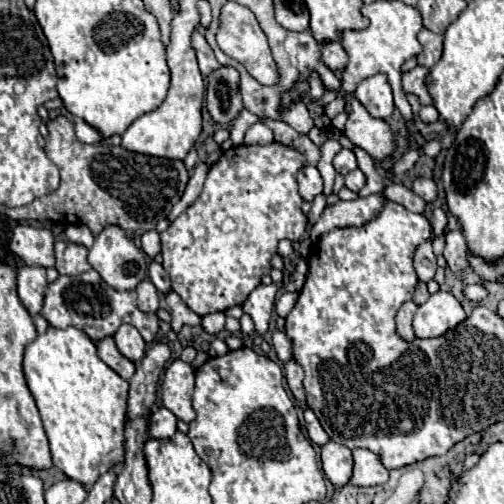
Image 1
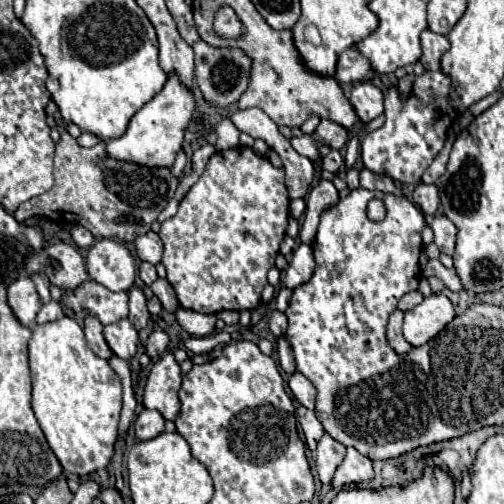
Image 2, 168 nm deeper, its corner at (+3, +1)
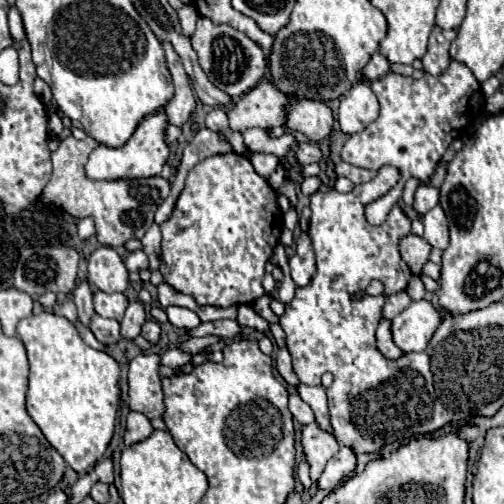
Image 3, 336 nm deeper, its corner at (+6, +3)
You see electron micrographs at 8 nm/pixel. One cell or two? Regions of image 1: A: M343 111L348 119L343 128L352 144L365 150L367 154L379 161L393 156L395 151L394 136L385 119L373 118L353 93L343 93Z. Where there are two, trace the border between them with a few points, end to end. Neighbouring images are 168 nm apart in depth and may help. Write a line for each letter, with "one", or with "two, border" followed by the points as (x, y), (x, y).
A: one

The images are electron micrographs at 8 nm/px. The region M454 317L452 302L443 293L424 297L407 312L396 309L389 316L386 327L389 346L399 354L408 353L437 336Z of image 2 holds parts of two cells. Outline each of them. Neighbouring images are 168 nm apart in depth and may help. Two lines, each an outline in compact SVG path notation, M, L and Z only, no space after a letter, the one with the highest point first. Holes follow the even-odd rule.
M443 293L431 294L424 297L419 305L404 312L403 336L413 348L425 345L454 317L456 313L449 297Z
M396 309L391 313L386 327L386 334L389 346L392 350L399 354L408 353L413 349L411 343L407 342L407 339L403 336L403 322L404 322L404 311Z

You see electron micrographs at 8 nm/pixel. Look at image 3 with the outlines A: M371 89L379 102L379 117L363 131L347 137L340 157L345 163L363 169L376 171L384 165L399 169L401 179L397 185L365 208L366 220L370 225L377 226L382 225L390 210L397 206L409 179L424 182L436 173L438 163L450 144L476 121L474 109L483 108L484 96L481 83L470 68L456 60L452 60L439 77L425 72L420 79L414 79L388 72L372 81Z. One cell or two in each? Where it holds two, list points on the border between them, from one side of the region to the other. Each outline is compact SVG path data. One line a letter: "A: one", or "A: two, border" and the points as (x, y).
A: one

